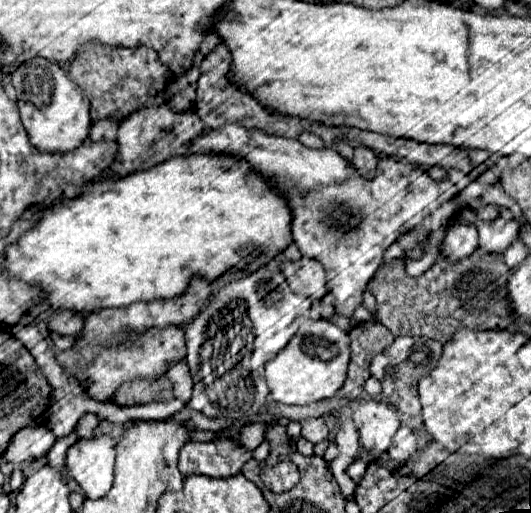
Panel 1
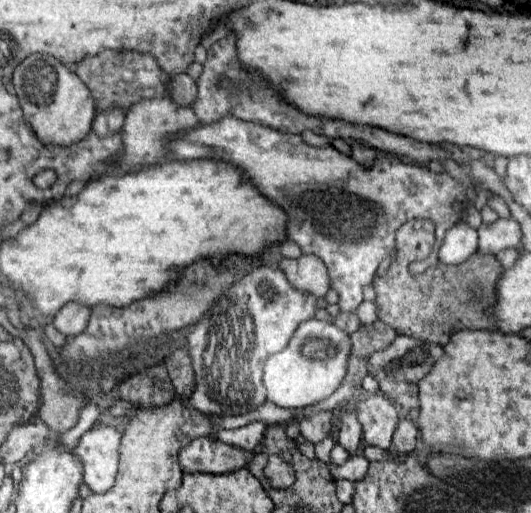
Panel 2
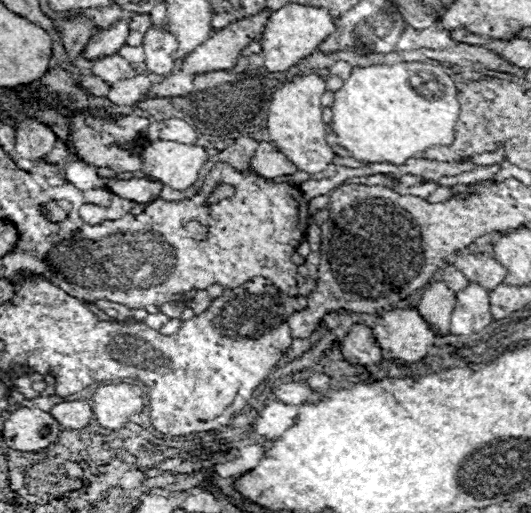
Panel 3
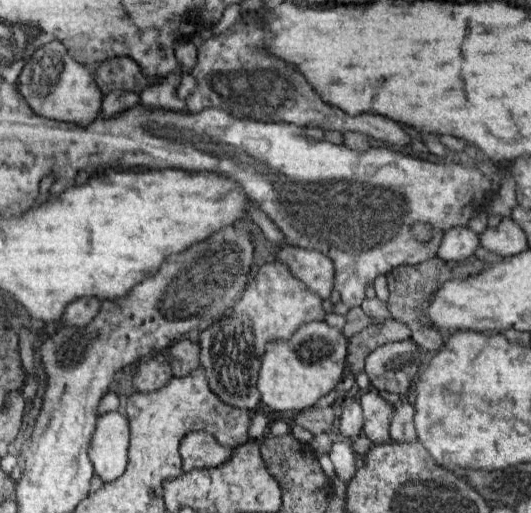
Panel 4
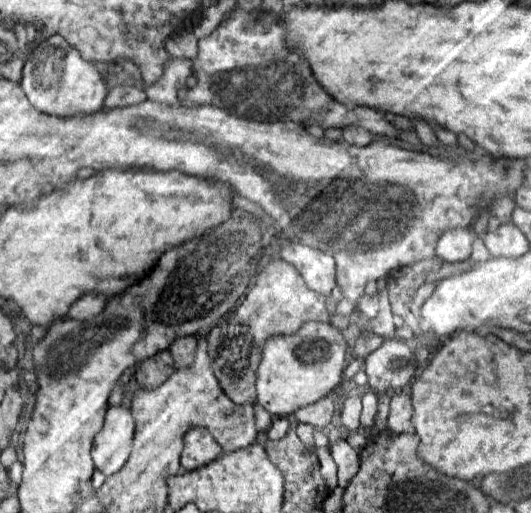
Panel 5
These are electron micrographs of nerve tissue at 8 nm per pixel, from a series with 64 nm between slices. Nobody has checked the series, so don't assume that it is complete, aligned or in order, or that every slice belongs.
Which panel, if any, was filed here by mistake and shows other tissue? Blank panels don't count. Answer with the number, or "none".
3

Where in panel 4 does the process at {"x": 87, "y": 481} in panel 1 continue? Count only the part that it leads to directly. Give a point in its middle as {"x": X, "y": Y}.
{"x": 108, "y": 449}

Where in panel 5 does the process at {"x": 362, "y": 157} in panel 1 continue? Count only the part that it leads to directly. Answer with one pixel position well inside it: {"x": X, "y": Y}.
{"x": 355, "y": 136}

